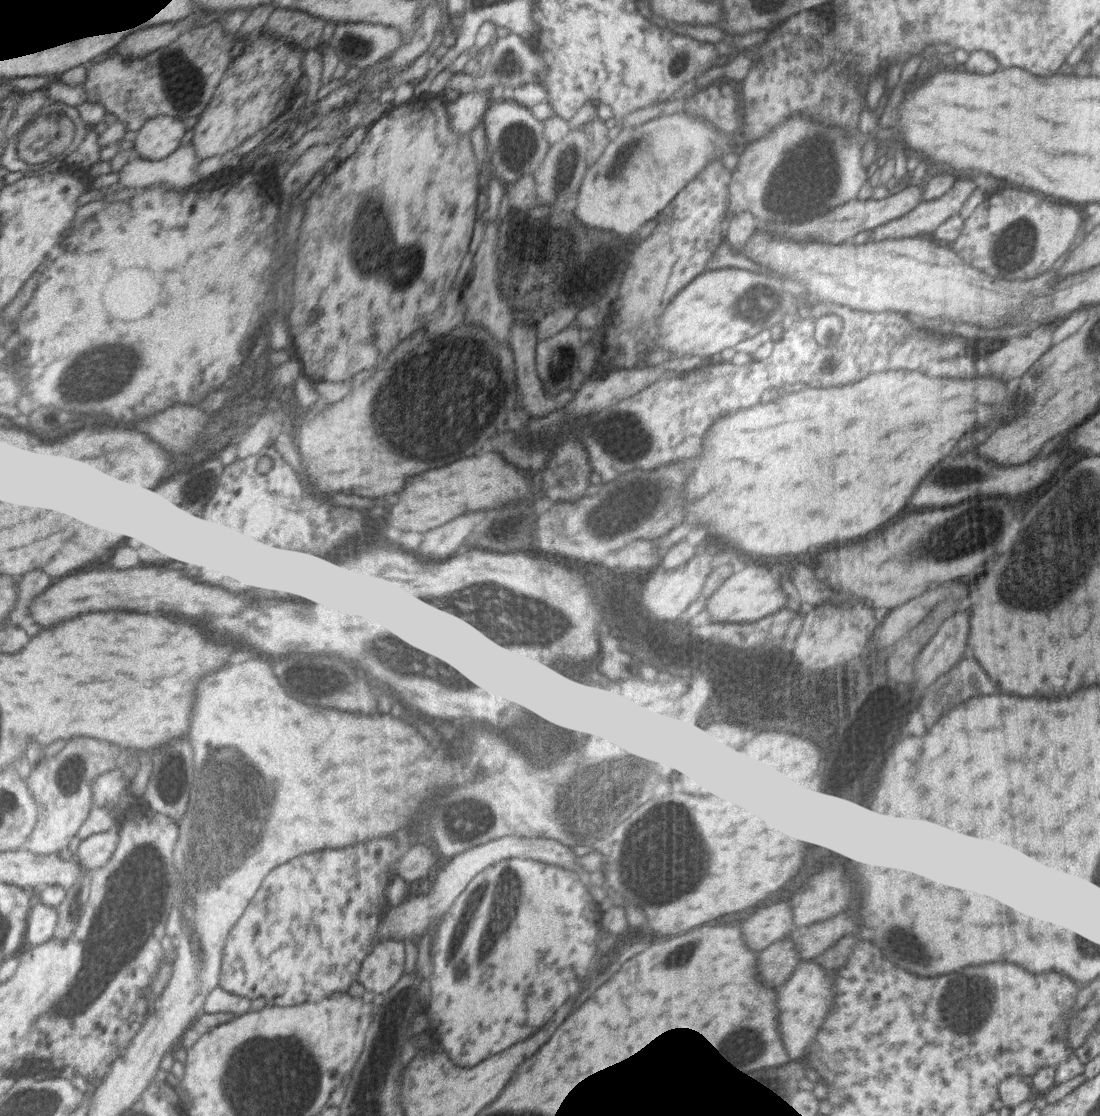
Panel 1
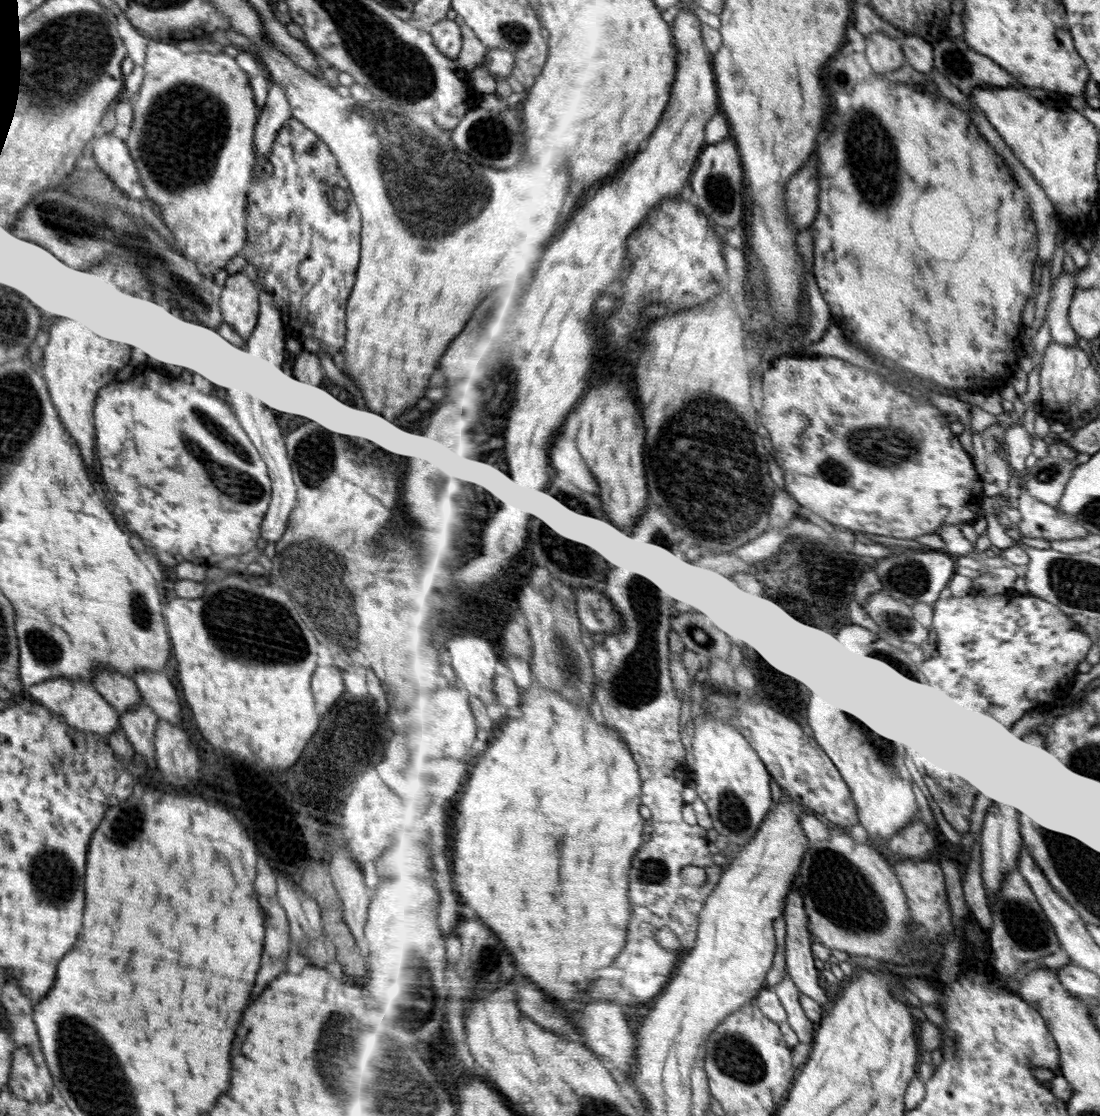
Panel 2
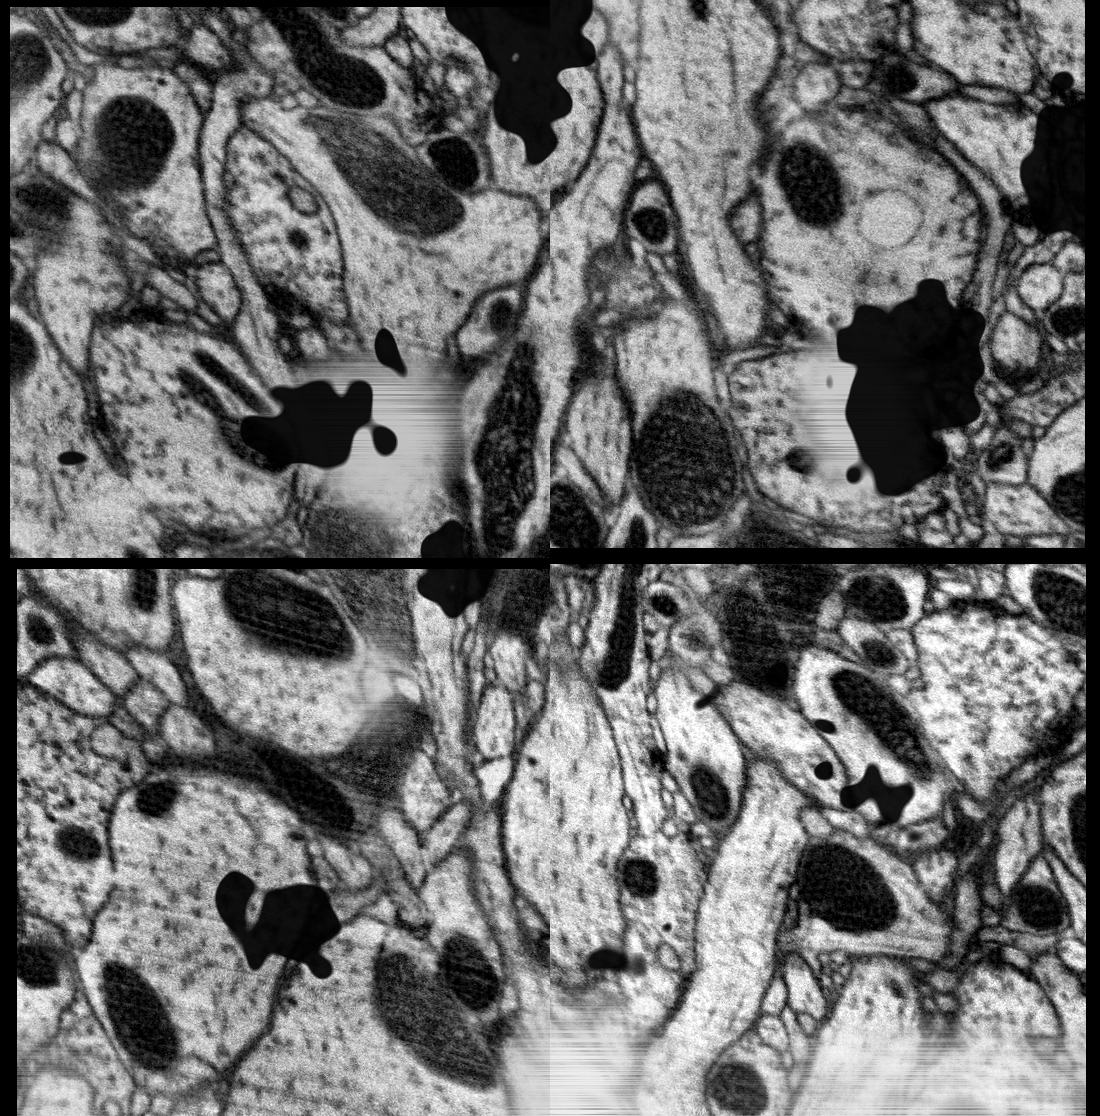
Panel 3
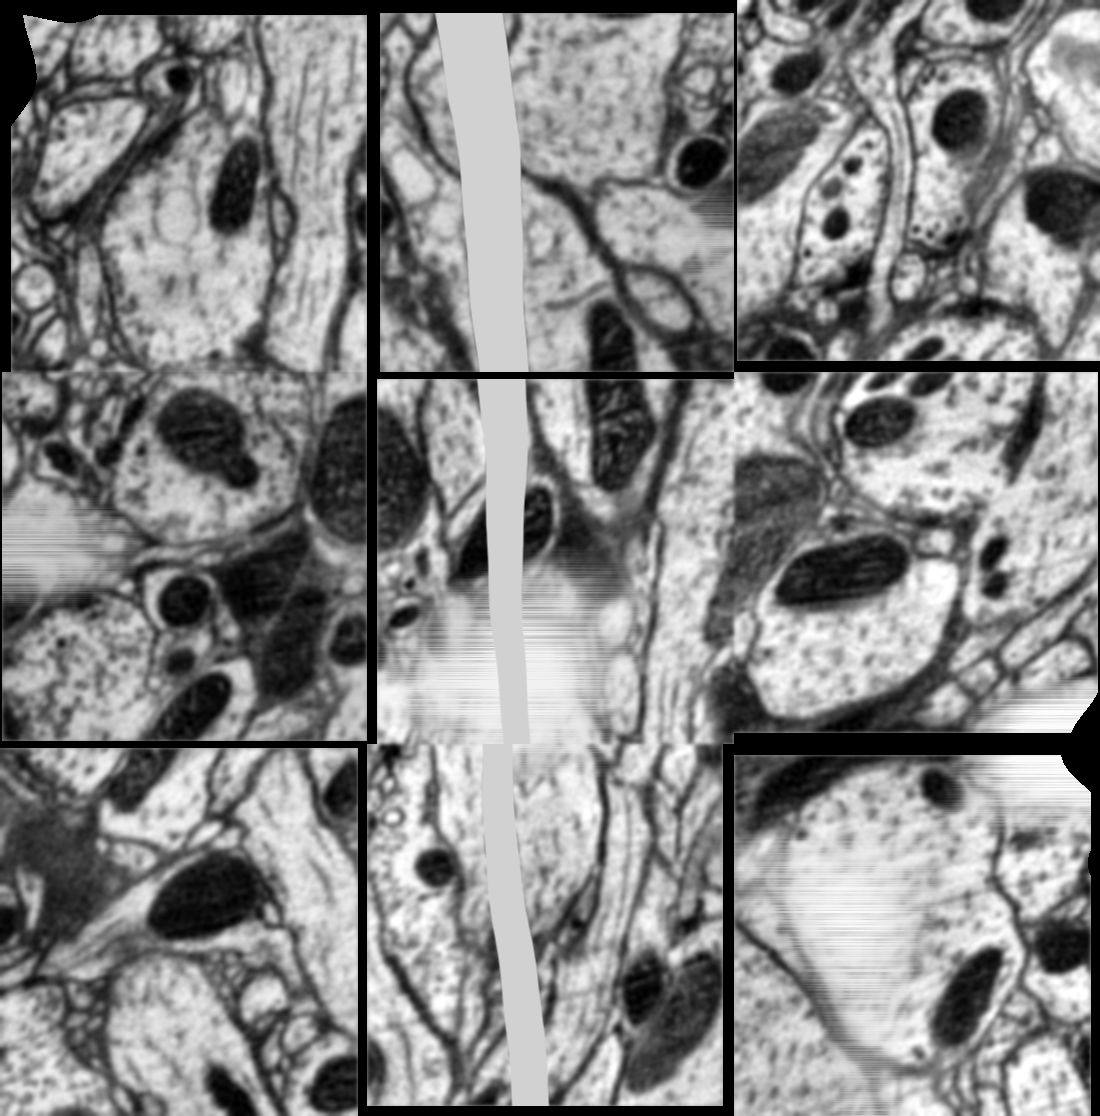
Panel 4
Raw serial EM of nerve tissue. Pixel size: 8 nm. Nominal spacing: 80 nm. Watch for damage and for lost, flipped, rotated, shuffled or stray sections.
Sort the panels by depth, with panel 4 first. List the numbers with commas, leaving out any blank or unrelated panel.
4, 3, 2, 1

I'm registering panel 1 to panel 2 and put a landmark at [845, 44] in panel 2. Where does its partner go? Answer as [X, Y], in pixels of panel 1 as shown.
[11, 420]

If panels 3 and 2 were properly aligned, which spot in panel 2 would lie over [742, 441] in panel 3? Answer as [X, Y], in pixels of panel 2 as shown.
[772, 447]

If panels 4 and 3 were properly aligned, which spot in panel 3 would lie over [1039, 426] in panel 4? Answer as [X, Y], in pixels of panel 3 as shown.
[93, 428]

